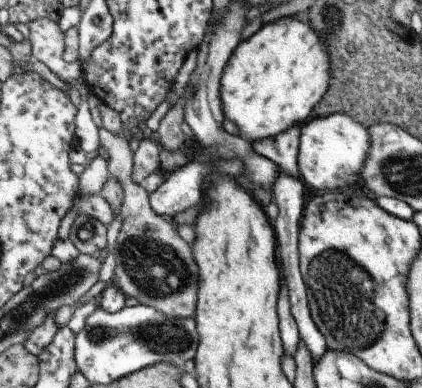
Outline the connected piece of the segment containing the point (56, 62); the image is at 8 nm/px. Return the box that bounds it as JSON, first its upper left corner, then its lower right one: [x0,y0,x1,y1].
[25,17,78,82]

